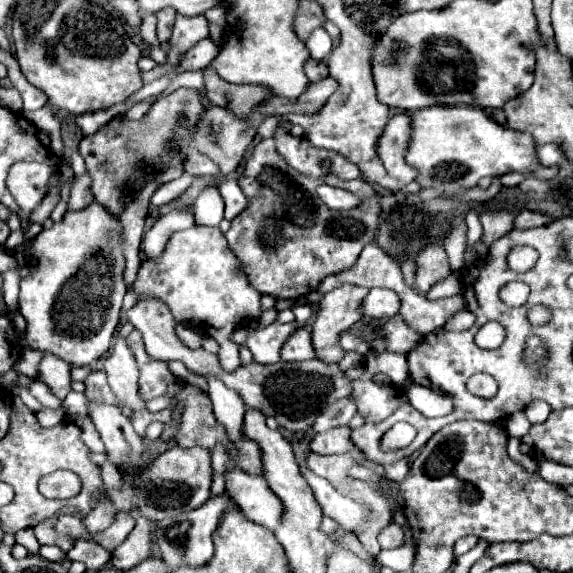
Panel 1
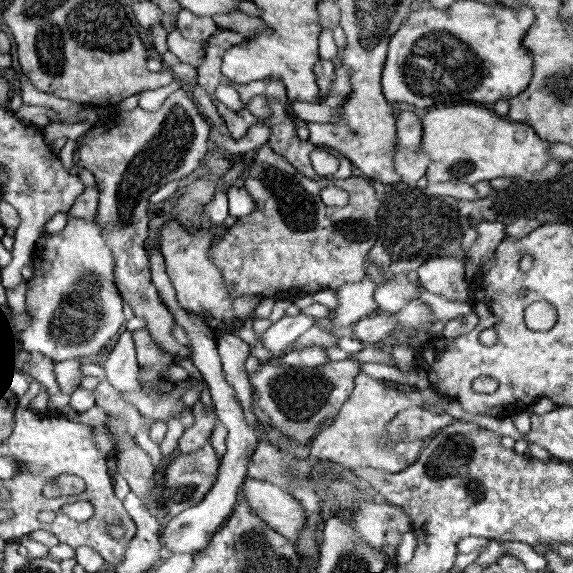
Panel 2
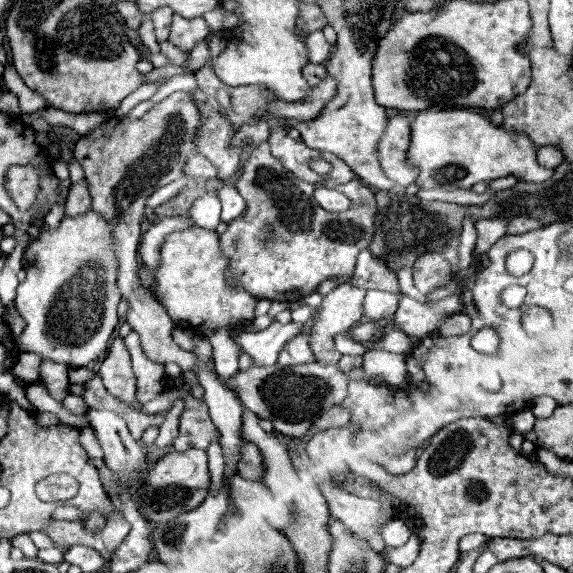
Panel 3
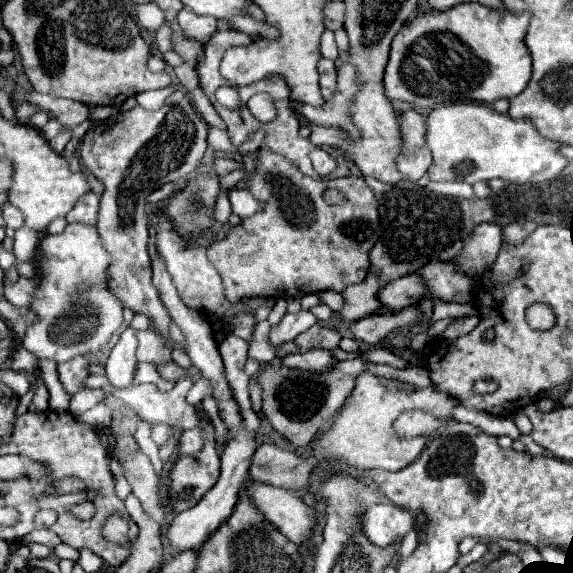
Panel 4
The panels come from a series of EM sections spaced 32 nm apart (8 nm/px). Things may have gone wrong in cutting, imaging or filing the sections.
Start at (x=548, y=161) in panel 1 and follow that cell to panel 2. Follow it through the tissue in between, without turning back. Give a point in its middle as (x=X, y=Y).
(x=563, y=153)

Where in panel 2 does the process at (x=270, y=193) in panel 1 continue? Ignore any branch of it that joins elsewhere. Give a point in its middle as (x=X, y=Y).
(x=294, y=245)

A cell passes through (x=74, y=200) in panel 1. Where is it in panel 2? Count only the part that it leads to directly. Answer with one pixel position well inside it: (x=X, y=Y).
(x=86, y=207)

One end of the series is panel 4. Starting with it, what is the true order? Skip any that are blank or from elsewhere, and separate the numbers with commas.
4, 2, 3, 1

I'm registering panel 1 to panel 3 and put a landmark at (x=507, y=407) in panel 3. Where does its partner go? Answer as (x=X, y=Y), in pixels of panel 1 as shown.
(x=503, y=410)

